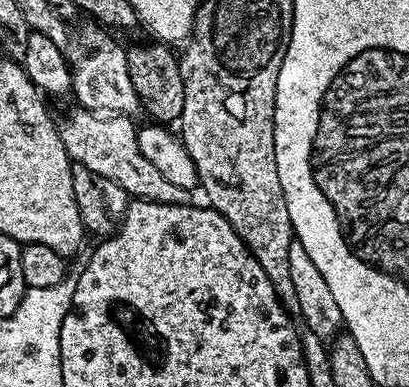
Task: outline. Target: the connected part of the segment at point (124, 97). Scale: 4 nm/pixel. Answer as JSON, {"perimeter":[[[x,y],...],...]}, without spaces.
{"perimeter":[[[87,20],[84,26],[74,27],[69,38],[71,94],[84,110],[106,112],[111,116],[135,116],[140,113],[139,97],[129,80],[127,50],[110,38],[98,21]]]}

